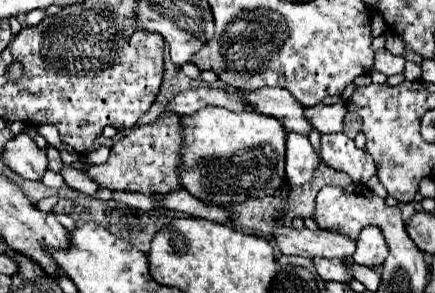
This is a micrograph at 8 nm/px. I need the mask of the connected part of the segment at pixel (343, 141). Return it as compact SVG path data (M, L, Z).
M344 133L322 135L320 159L330 167L348 173L354 183L366 183L378 171L370 153L366 149L358 149L354 139Z

